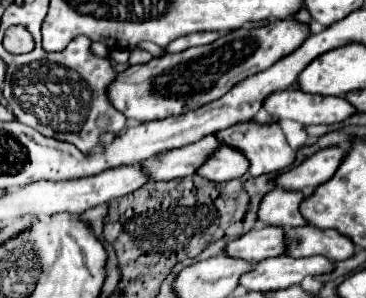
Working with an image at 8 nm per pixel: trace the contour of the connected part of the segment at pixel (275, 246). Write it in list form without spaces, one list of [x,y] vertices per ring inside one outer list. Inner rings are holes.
[[[253,227],[249,233],[231,241],[223,253],[251,265],[267,257],[277,257],[283,253],[283,227]]]

